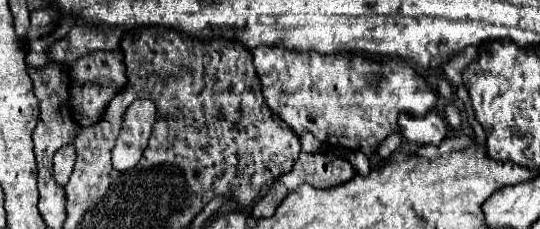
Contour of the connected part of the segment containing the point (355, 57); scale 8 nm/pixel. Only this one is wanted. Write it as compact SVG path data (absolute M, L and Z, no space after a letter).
M255 47L253 61L257 75L263 85L265 103L275 111L289 127L295 127L297 133L313 133L319 141L329 145L339 145L345 149L357 149L365 155L373 155L377 145L387 135L397 132L397 120L401 111L427 113L435 107L437 95L427 87L427 83L403 61L377 61L365 59L359 53L331 53L321 55L317 51L309 51L307 57L301 51L287 51L285 47Z

